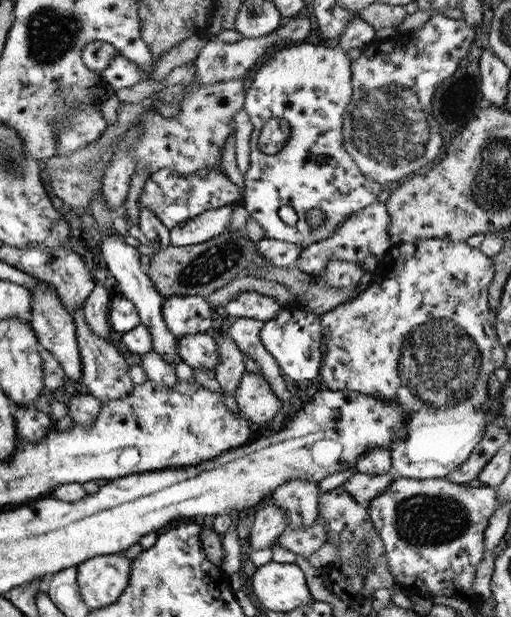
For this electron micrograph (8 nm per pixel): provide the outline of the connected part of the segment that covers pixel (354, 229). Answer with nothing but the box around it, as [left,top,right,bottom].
[295,201,393,276]

